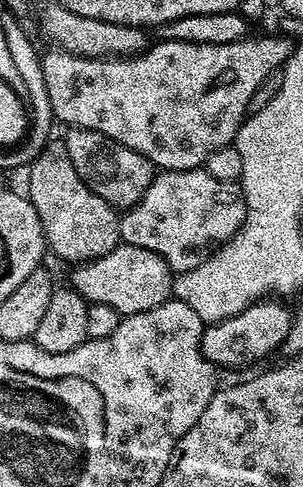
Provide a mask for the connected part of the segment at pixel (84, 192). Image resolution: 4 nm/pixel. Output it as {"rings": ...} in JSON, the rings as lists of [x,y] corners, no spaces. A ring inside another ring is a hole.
{"rings":[[[54,138],[28,165],[30,192],[28,199],[40,218],[42,233],[46,235],[46,246],[62,260],[71,260],[77,266],[108,254],[120,243],[118,235],[119,213],[107,200],[100,198],[76,174],[72,158],[68,158],[65,139]]]}

